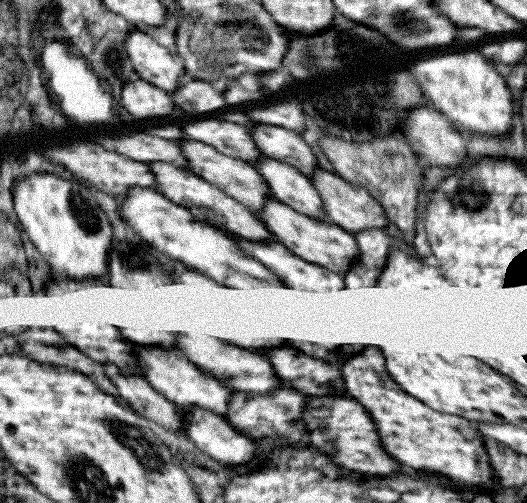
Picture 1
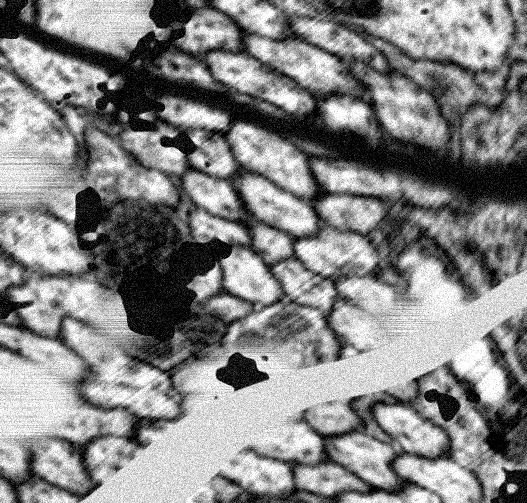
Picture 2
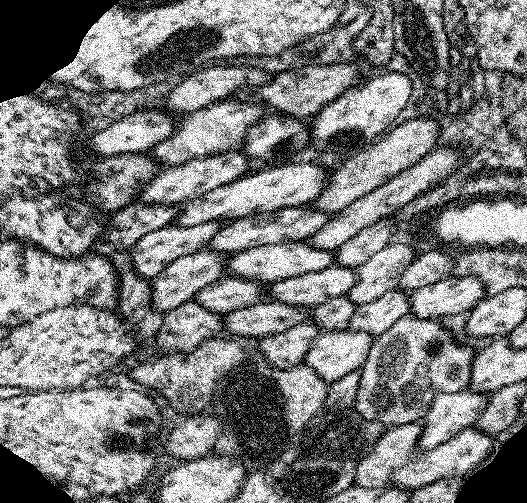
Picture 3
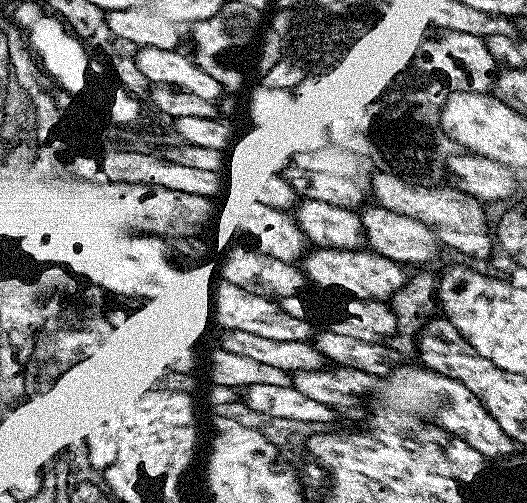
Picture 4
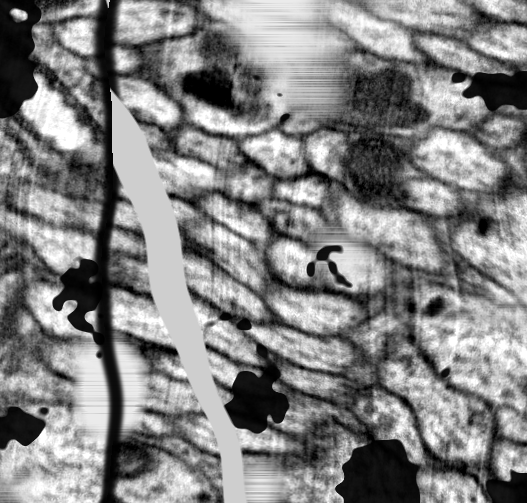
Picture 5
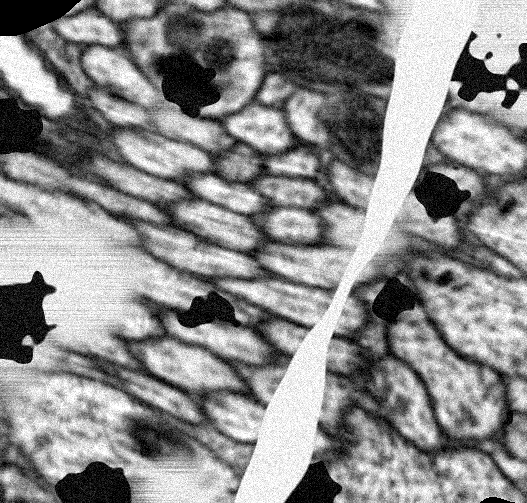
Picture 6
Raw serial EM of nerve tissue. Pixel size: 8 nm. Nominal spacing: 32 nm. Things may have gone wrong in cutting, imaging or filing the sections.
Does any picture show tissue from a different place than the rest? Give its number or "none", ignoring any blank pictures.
none

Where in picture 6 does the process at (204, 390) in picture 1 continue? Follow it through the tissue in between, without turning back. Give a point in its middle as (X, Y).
(167, 358)

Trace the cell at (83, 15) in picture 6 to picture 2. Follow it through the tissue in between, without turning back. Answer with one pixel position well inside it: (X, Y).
(410, 432)

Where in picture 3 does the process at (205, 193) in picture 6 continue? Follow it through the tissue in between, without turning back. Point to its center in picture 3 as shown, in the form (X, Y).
(306, 290)

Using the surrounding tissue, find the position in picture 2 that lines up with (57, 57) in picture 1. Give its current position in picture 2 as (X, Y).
(489, 384)

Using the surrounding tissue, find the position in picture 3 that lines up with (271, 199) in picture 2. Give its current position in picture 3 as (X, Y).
(301, 288)

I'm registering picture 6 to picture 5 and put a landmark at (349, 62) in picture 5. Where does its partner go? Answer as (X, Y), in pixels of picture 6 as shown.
(317, 11)

